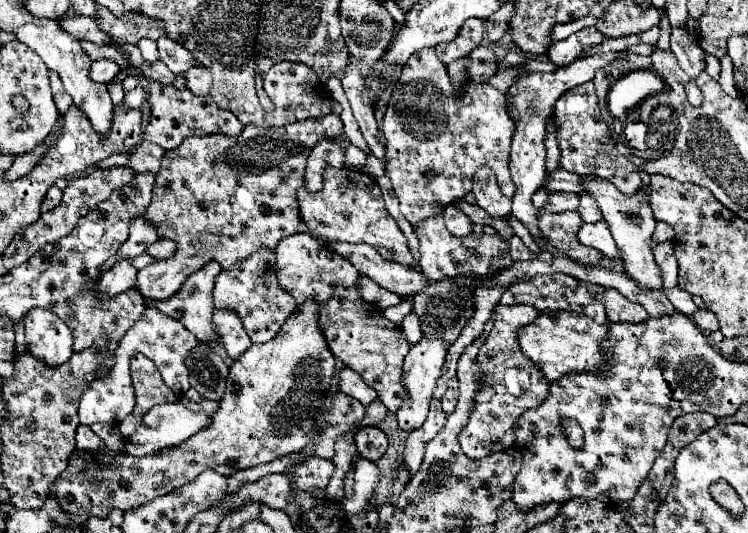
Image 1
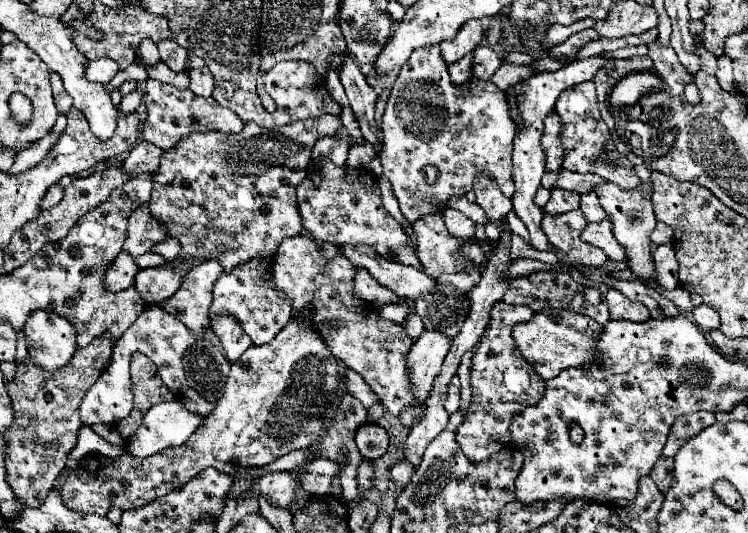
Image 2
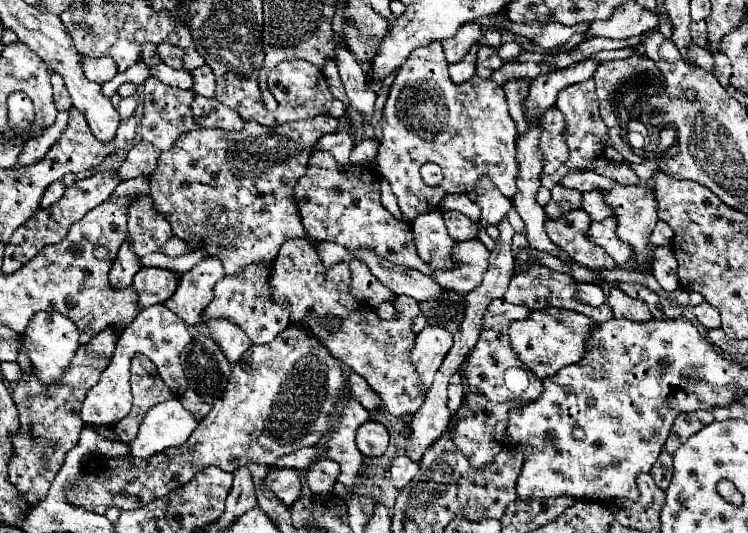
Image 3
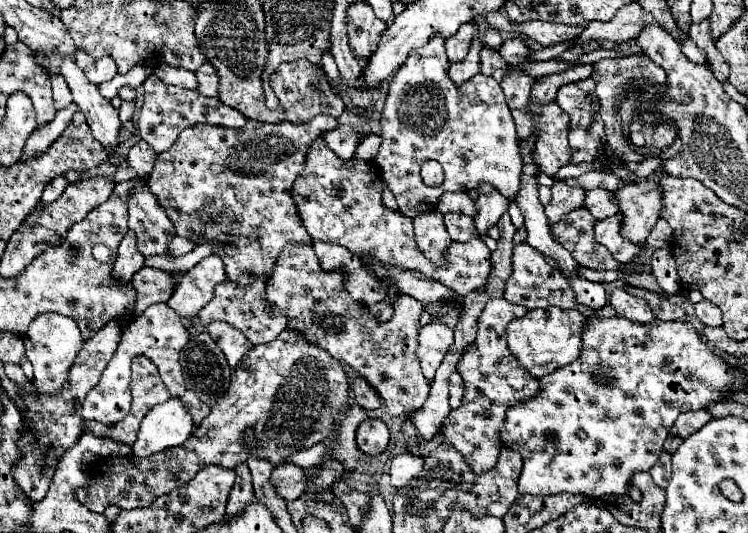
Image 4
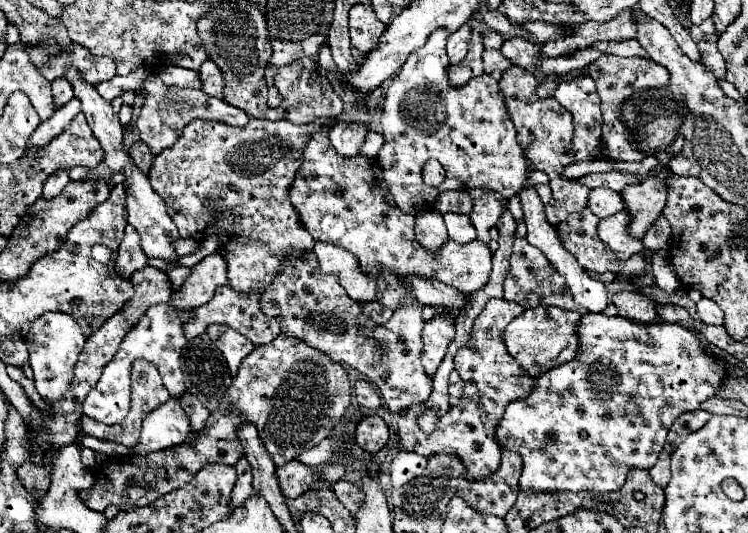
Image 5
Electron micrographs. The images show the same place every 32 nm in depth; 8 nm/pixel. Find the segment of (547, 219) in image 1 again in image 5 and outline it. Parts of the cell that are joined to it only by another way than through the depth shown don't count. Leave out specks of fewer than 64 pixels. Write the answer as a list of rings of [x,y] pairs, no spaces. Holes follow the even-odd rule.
[[[586,208],[578,214],[572,214],[566,222],[562,222],[562,226],[556,226],[556,230],[558,230],[558,236],[562,238],[562,244],[566,246],[566,250],[578,260],[578,264],[582,264],[584,270],[590,270],[590,272],[596,272],[596,274],[612,272],[612,274],[616,274],[616,278],[624,278],[624,280],[644,276],[646,274],[646,256],[644,256],[644,252],[638,252],[638,254],[630,256],[628,260],[620,260],[614,254],[614,250],[610,250],[598,238],[598,224],[600,224],[600,218],[594,216],[590,208]]]

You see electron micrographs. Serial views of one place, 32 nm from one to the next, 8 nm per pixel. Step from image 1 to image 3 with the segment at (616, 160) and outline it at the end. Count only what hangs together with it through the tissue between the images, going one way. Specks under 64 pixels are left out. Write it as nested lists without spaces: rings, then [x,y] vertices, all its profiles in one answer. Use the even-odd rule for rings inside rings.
[[[594,80],[578,82],[578,84],[572,84],[572,86],[566,86],[564,90],[560,90],[556,106],[566,114],[566,124],[568,124],[566,142],[570,148],[570,158],[568,158],[566,166],[580,168],[580,170],[588,168],[598,174],[606,174],[610,178],[616,178],[616,182],[622,186],[638,182],[630,164],[624,158],[620,158],[620,154],[610,146],[606,126],[598,114],[598,98],[596,98],[596,90],[594,90]]]

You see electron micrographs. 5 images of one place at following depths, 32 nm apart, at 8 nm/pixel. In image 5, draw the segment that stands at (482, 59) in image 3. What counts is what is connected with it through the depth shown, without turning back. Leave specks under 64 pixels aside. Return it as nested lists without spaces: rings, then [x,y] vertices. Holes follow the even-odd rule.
[[[484,50],[482,58],[484,58],[484,72],[486,74],[490,74],[494,70],[508,70],[510,66],[514,66],[508,58],[502,56],[500,50]]]

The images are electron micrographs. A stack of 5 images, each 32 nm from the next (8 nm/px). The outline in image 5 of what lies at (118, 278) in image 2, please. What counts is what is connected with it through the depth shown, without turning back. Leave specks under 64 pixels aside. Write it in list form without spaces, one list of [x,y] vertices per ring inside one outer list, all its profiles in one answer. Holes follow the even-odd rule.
[[[126,224],[126,236],[120,244],[118,258],[116,258],[116,272],[124,274],[124,278],[130,278],[132,272],[140,270],[148,264],[148,256],[140,248],[140,234],[134,226]]]

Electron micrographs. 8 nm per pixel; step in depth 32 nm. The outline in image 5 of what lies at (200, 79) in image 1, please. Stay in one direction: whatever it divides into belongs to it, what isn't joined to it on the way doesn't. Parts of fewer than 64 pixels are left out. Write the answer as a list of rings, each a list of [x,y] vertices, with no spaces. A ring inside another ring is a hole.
[[[206,60],[202,64],[200,76],[202,76],[202,82],[204,82],[202,90],[210,96],[216,96],[216,98],[224,100],[224,74],[212,60]]]

